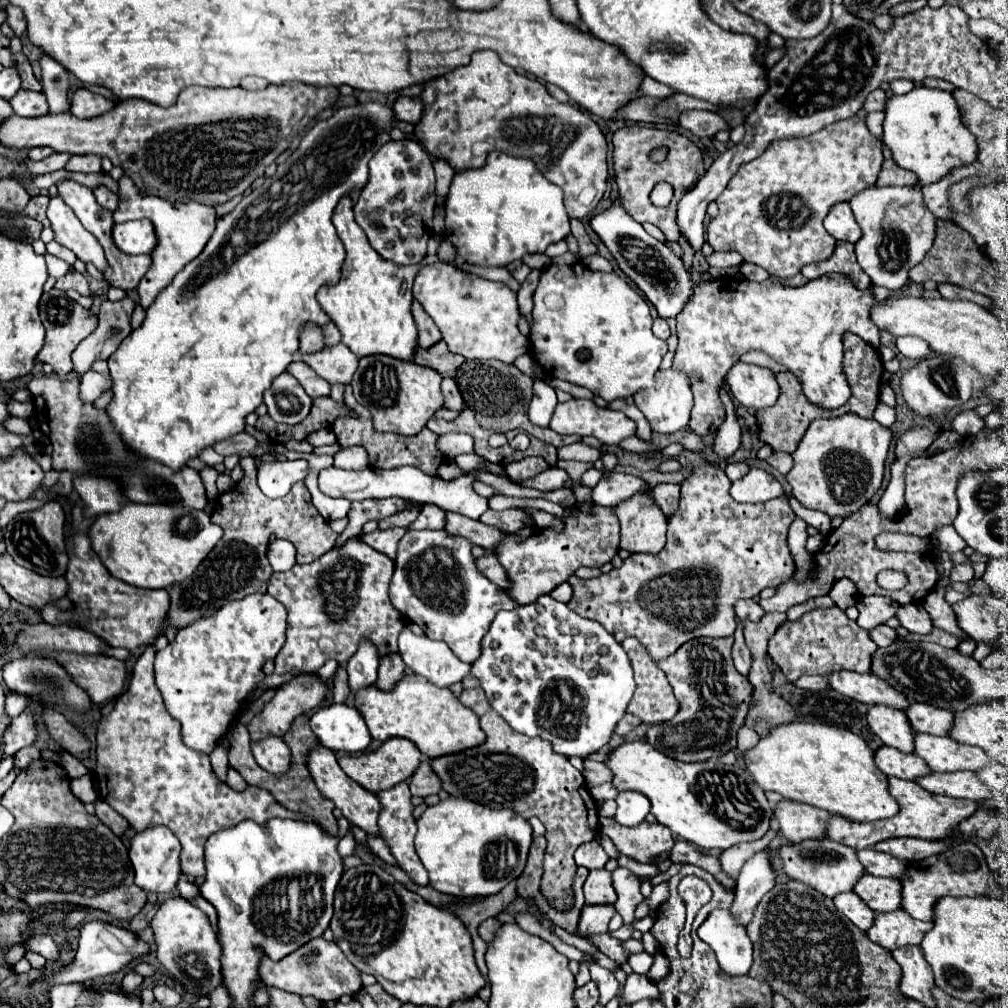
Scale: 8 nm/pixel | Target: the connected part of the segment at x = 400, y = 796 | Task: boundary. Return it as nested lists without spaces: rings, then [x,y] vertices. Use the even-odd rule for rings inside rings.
[[[400,782],[396,786],[392,786],[390,790],[382,790],[376,794],[380,800],[380,820],[378,820],[378,828],[380,828],[380,836],[384,838],[384,842],[390,846],[392,856],[396,858],[398,866],[410,876],[412,882],[416,884],[428,884],[428,874],[424,872],[424,866],[420,864],[416,852],[414,852],[414,834],[416,834],[416,820],[412,816],[414,812],[414,804],[412,804],[412,796],[408,790],[406,782]]]

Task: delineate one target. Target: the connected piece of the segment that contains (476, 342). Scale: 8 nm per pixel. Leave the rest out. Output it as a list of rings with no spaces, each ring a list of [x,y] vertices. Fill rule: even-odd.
[[[434,262],[422,266],[422,270],[416,274],[414,298],[424,306],[424,310],[440,328],[450,352],[476,360],[496,358],[504,364],[512,364],[518,356],[528,352],[528,338],[522,336],[516,326],[516,292],[504,282],[492,282],[480,276],[466,276],[450,264]]]

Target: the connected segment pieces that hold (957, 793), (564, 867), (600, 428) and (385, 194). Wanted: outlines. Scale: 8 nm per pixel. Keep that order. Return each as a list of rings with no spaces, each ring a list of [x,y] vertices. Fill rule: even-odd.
[[[932,772],[916,780],[922,788],[934,794],[946,794],[952,798],[968,798],[968,800],[984,800],[992,798],[992,792],[986,784],[982,784],[974,772]]]
[[[482,688],[464,690],[460,702],[478,714],[480,726],[486,734],[486,740],[464,752],[430,758],[430,766],[440,776],[442,788],[454,798],[466,798],[488,808],[510,808],[522,818],[538,816],[546,826],[548,850],[544,858],[544,876],[542,876],[542,894],[552,902],[554,908],[564,910],[572,904],[572,878],[576,872],[574,850],[594,840],[598,834],[598,814],[592,806],[586,804],[588,790],[584,786],[584,776],[576,770],[566,756],[552,752],[552,744],[542,738],[528,738],[524,734],[508,728],[508,722],[496,714]],[[584,786],[584,798],[580,788]]]
[[[578,398],[556,406],[550,428],[558,434],[594,436],[606,446],[618,446],[622,440],[636,434],[636,422],[622,412],[598,408],[592,400]]]
[[[390,140],[372,156],[368,184],[362,188],[354,214],[358,226],[366,232],[372,248],[390,262],[418,264],[426,256],[434,216],[434,168],[432,158],[416,140]]]

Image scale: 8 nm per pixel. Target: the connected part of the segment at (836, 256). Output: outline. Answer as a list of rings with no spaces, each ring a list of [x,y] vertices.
[[[836,242],[836,248],[834,248],[832,256],[826,262],[802,268],[802,274],[808,280],[818,278],[818,276],[822,276],[826,272],[842,272],[842,274],[850,276],[858,288],[868,288],[870,286],[868,276],[862,272],[862,268],[856,262],[854,244],[848,244],[848,242]]]

